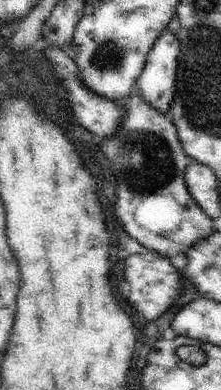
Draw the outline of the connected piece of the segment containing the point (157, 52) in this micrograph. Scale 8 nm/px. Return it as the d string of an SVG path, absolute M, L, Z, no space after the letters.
M171 29L165 30L161 37L157 38L155 45L147 54L147 61L143 73L139 76L135 85L136 92L144 98L153 109L167 116L173 103L177 87L178 55L180 52L179 40L171 33Z

